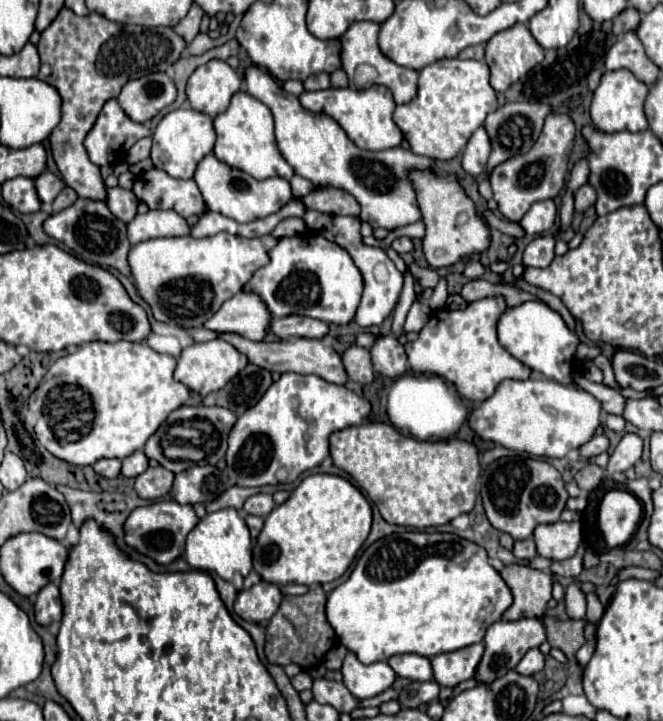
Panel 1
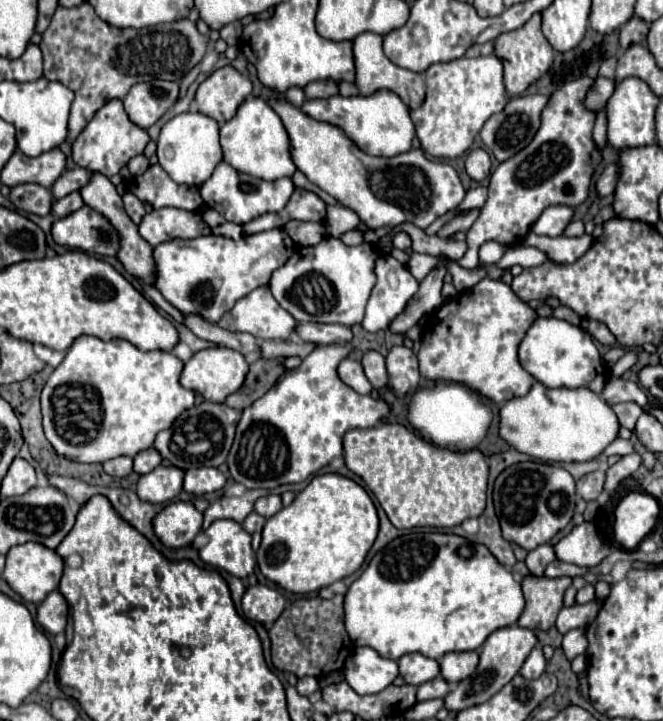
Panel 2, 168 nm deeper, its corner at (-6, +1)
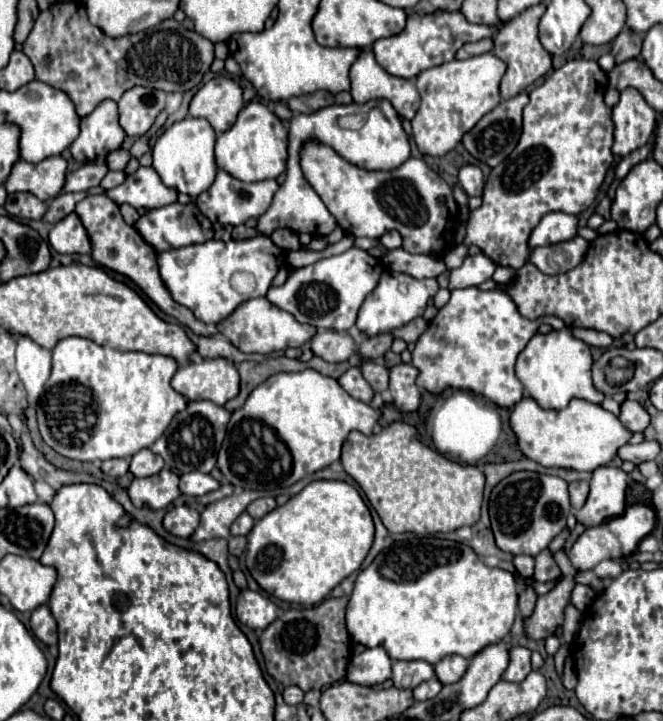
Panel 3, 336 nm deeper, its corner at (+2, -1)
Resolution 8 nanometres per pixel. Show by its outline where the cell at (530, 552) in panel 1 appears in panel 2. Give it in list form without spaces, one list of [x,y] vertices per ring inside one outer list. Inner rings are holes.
[[[544,543],[544,545],[538,545],[536,549],[528,551],[526,565],[528,565],[528,569],[530,569],[532,575],[542,575],[544,573],[544,565],[552,563],[554,559],[556,559],[556,555],[554,555],[552,545]]]

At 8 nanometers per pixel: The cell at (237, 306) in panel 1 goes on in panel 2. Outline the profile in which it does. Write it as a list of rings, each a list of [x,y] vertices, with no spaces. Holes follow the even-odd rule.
[[[260,285],[246,297],[238,299],[236,305],[224,313],[218,325],[228,331],[252,333],[258,339],[288,339],[296,321],[278,305],[270,287]]]

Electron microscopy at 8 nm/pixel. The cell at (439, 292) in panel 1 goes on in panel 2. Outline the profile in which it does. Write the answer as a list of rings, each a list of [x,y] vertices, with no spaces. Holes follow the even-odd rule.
[[[580,77],[552,93],[532,143],[494,169],[488,185],[488,201],[466,237],[468,251],[456,261],[460,267],[478,267],[478,249],[484,241],[498,241],[502,245],[520,243],[548,205],[574,207],[588,197],[590,177],[594,165],[600,161],[600,151],[592,143],[596,115],[584,109],[584,95],[590,85],[592,79]]]

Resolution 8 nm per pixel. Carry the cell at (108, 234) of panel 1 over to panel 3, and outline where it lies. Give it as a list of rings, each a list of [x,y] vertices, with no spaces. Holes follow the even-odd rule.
[[[70,213],[52,227],[50,245],[58,253],[90,253],[88,235],[76,213]]]

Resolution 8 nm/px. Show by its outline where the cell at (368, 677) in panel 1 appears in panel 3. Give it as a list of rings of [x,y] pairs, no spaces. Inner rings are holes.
[[[384,647],[366,649],[360,655],[354,655],[346,679],[360,685],[380,685],[392,677],[392,659]]]

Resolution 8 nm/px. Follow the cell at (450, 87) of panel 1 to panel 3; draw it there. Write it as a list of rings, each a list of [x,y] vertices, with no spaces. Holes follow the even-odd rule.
[[[492,51],[464,61],[454,59],[422,71],[414,81],[420,93],[420,109],[412,119],[412,135],[418,151],[434,157],[442,157],[452,151],[456,143],[460,143],[462,135],[500,103],[498,85],[504,71],[506,63],[500,61]]]

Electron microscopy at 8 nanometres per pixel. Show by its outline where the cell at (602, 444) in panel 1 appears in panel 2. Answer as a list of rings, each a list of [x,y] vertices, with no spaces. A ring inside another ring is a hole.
[[[614,439],[606,449],[604,449],[604,455],[628,455],[628,453],[632,453],[634,449],[632,449],[632,443],[628,441],[628,439]]]

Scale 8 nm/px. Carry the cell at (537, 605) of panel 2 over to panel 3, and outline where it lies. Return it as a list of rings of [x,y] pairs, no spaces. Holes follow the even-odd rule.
[[[566,573],[552,591],[538,597],[536,611],[524,621],[524,631],[528,637],[546,639],[556,633],[556,629],[564,623],[564,609],[570,605],[570,593],[574,585],[574,573]]]

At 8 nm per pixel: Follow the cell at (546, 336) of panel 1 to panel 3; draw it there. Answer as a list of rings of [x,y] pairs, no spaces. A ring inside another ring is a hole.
[[[564,327],[560,331],[550,331],[548,335],[536,333],[526,349],[518,355],[516,375],[522,381],[528,397],[532,397],[542,409],[564,409],[574,397],[590,403],[602,403],[604,395],[600,395],[592,387],[592,355],[590,347],[572,335],[572,329]]]

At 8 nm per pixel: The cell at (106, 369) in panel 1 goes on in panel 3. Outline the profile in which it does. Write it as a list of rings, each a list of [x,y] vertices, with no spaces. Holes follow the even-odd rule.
[[[66,337],[52,349],[52,375],[44,385],[38,405],[38,427],[44,443],[56,453],[78,461],[104,461],[112,457],[132,457],[166,431],[172,417],[186,407],[186,399],[170,385],[178,363],[166,355],[124,353],[96,345],[84,337]]]

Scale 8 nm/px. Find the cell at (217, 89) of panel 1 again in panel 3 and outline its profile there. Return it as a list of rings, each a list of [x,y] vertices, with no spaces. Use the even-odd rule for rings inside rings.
[[[216,75],[194,95],[190,117],[202,117],[216,133],[222,133],[236,123],[242,105],[242,87],[228,75]]]

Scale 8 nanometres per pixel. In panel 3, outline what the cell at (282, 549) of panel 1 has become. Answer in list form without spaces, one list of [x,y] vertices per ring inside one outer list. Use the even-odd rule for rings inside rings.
[[[312,481],[286,505],[276,507],[256,521],[248,535],[246,567],[254,581],[276,599],[298,603],[302,607],[314,607],[324,601],[344,577],[360,569],[364,557],[372,547],[372,541],[374,523],[360,493],[344,481]]]

